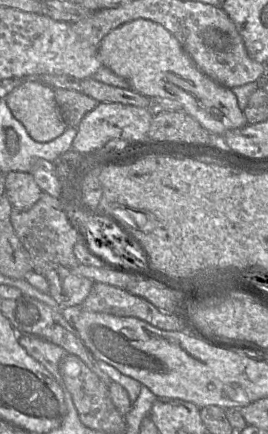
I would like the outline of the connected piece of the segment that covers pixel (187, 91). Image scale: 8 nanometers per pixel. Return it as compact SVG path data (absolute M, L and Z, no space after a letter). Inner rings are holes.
M139 18L120 25L101 40L98 54L102 65L125 79L131 90L151 99L177 101L184 112L215 137L247 125L233 91L206 76L179 41L159 23Z

